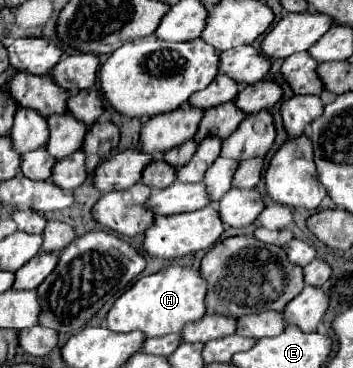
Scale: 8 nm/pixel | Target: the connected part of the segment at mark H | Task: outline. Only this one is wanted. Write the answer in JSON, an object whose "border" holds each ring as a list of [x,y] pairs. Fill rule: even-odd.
{"border":[[[170,265],[154,275],[138,279],[110,309],[108,329],[116,333],[142,331],[146,337],[162,337],[168,333],[180,333],[190,321],[198,321],[204,313],[204,297],[208,285],[198,269],[188,269],[182,265]]]}

